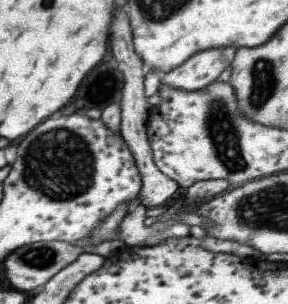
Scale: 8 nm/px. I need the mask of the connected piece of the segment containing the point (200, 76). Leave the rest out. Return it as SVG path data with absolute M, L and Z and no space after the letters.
M233 46L199 50L173 70L163 73L160 84L187 92L201 90L231 64L234 52Z

